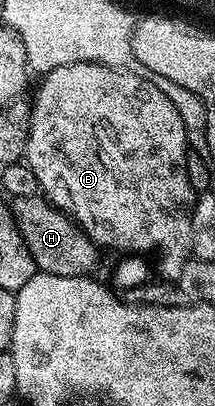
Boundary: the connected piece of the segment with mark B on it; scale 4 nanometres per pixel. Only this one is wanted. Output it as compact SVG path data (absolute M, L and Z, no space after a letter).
M80 62L79 64L67 64L66 66L60 66L54 70L50 70L48 74L44 75L40 79L41 87L37 90L37 95L31 98L31 109L29 112L29 135L27 136L27 144L25 145L25 152L23 155L23 161L25 165L31 168L34 180L37 181L38 191L48 200L49 205L54 206L55 209L63 211L68 214L74 222L77 223L79 229L83 231L91 241L95 243L98 248L104 248L105 246L109 250L123 250L119 252L128 252L130 255L144 255L152 256L151 254L157 254L157 264L155 260L155 270L162 274L163 277L169 278L168 280L176 280L179 276L179 272L183 268L183 264L189 261L191 255L189 249L191 248L191 212L193 211L193 204L195 201L195 191L193 185L187 180L187 168L185 167L185 155L190 153L191 147L189 144L189 138L185 135L185 129L183 128L183 120L179 120L179 112L175 112L175 104L171 104L171 100L167 100L167 96L163 96L163 92L159 92L159 88L155 88L155 84L151 84L148 77L142 76L137 72L130 72L128 70L116 70L110 66L100 66L97 62Z

